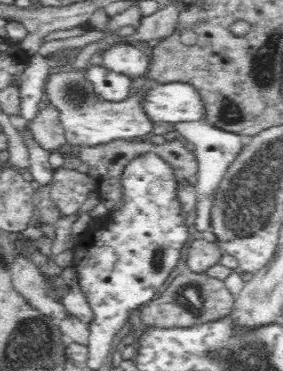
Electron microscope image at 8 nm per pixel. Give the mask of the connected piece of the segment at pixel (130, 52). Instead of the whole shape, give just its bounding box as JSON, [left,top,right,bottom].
[101,44,151,79]

